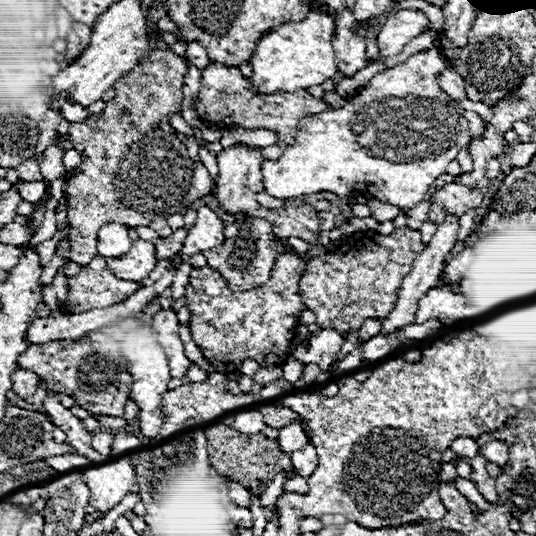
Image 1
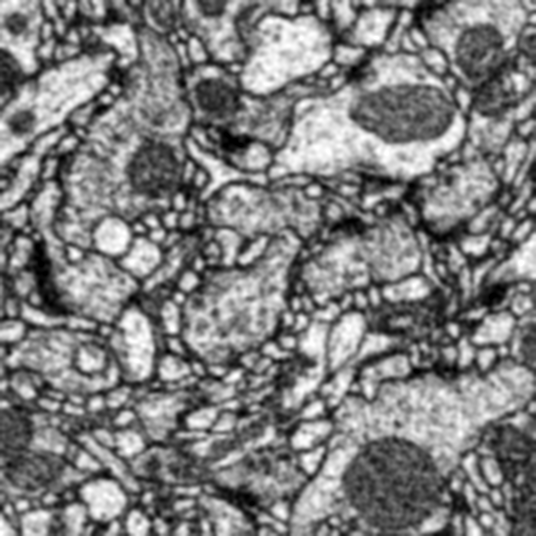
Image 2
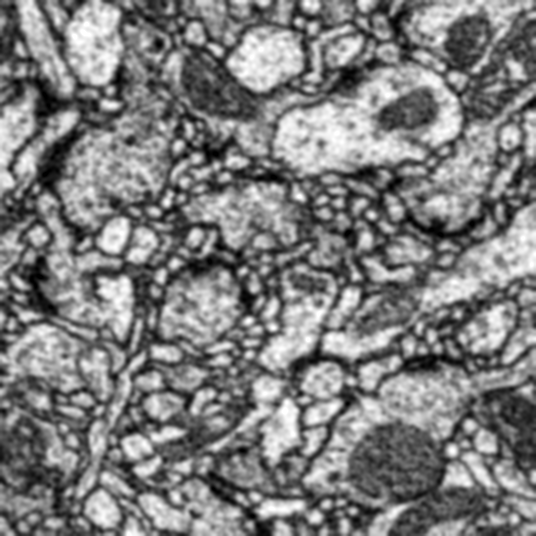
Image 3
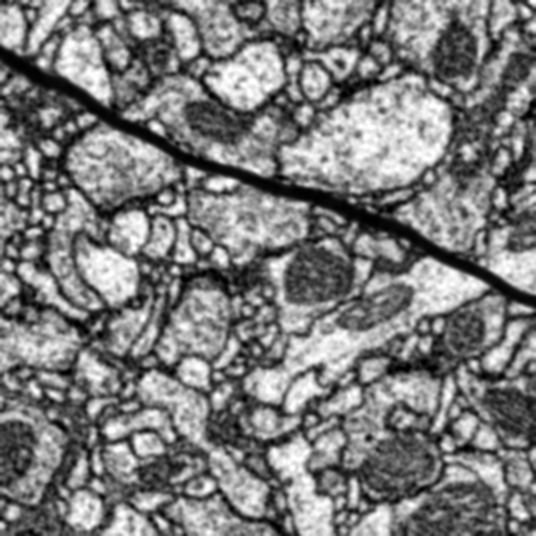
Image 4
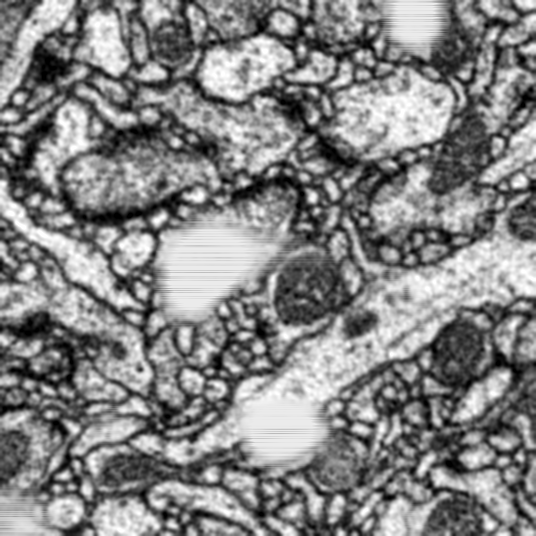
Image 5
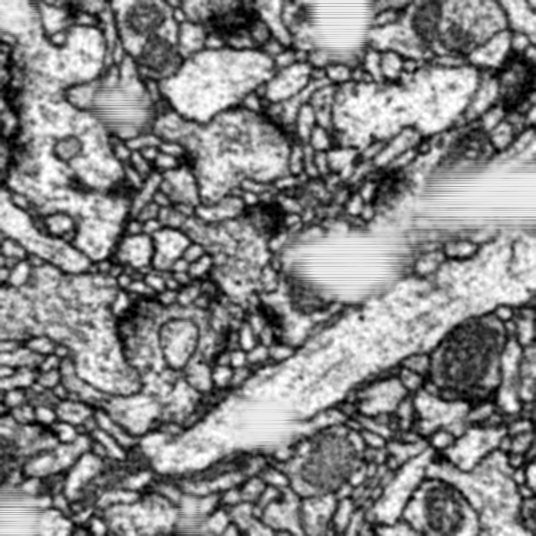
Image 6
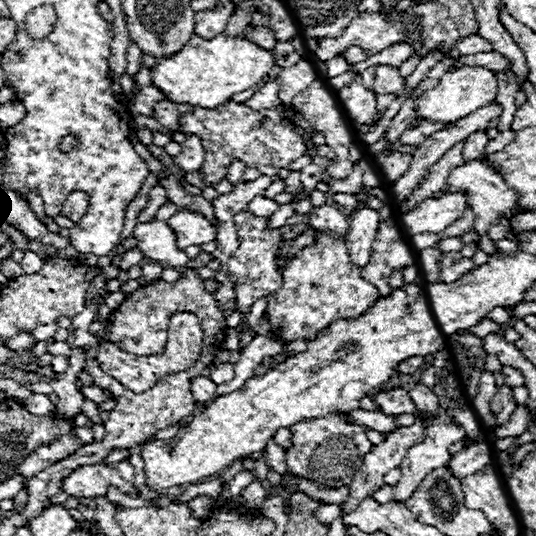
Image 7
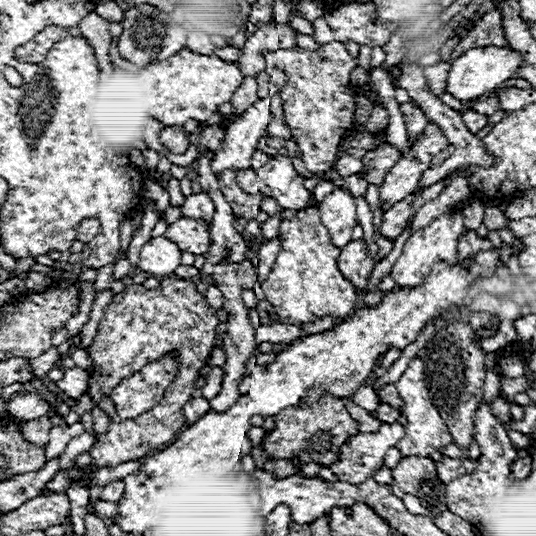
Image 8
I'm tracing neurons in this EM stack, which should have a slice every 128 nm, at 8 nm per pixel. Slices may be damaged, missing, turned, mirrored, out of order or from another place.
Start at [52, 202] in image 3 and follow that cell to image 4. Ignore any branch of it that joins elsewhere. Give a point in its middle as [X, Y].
[81, 214]

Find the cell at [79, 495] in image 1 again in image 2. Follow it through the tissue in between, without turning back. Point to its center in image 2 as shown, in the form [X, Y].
[67, 533]

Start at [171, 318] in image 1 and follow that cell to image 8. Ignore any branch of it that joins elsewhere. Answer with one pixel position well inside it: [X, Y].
[197, 408]

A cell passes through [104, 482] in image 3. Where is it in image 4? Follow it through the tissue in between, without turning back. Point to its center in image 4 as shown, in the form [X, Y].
[146, 501]

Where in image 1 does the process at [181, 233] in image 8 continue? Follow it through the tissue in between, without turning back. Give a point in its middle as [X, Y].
[136, 266]

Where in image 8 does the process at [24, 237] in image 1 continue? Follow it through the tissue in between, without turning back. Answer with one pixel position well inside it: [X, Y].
[88, 229]

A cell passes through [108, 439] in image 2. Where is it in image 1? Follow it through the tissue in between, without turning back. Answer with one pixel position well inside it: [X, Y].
[102, 443]

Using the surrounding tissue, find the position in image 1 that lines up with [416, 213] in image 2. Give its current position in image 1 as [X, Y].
[418, 228]

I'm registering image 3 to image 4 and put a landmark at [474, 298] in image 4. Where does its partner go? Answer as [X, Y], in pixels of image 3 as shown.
[477, 306]

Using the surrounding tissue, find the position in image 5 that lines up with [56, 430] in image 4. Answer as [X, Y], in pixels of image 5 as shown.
[53, 434]

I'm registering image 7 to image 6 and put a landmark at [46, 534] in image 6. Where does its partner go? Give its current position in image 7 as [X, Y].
[58, 523]

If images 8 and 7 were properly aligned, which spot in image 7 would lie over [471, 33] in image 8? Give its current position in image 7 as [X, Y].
[460, 47]

